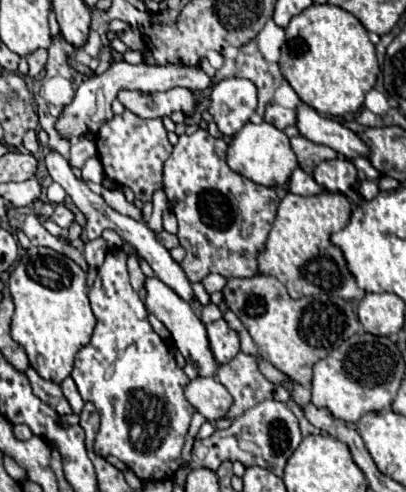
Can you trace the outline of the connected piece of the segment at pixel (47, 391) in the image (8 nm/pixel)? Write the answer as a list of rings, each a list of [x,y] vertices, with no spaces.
[[[28,366],[26,376],[28,376],[30,384],[32,384],[34,394],[36,394],[42,402],[46,402],[46,404],[48,404],[50,408],[54,408],[58,414],[70,414],[70,412],[72,412],[72,410],[70,410],[70,404],[68,404],[68,400],[64,398],[64,394],[62,394],[62,390],[60,390],[58,384],[46,382],[44,378],[40,378],[32,366]]]

